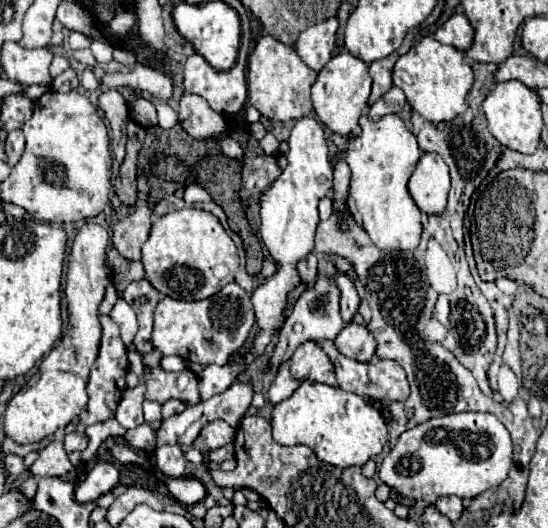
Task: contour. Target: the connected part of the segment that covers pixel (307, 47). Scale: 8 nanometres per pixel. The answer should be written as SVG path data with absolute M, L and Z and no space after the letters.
M330 18L322 24L310 26L298 36L294 50L298 52L302 62L310 66L314 72L320 72L332 58L332 50L336 46L336 30L338 20Z

